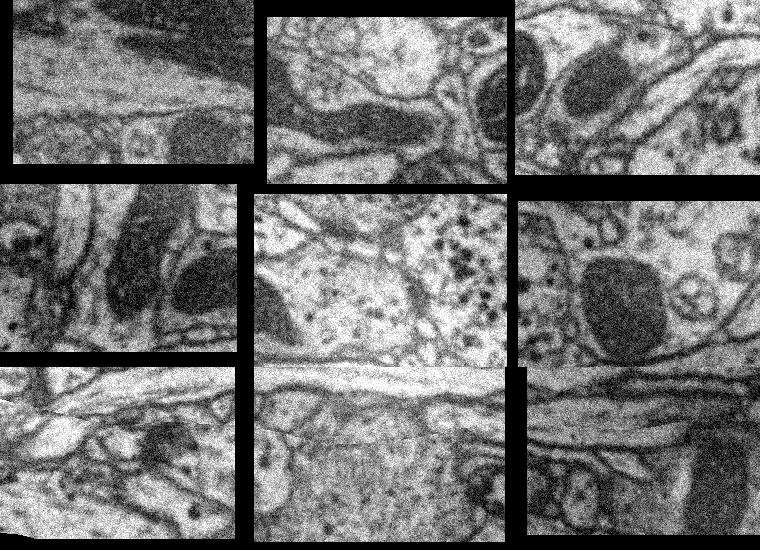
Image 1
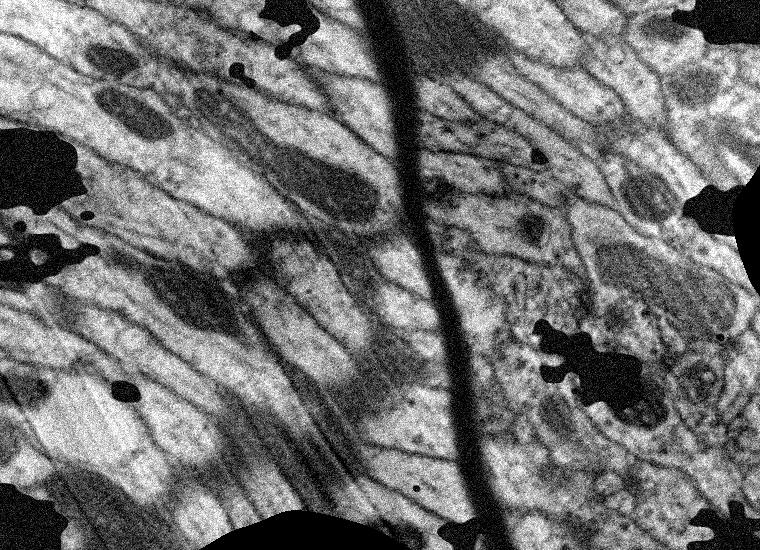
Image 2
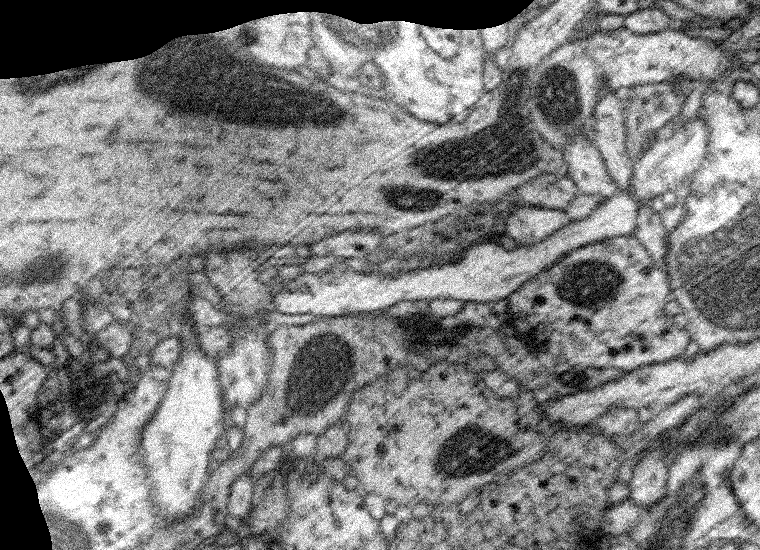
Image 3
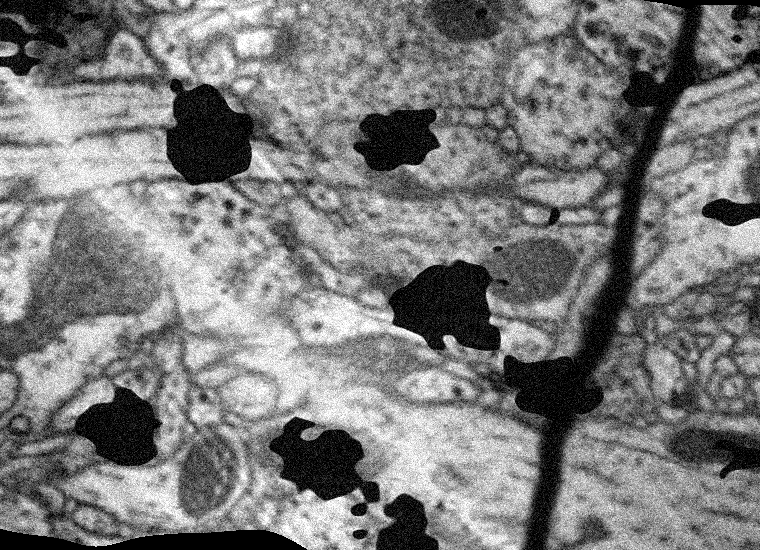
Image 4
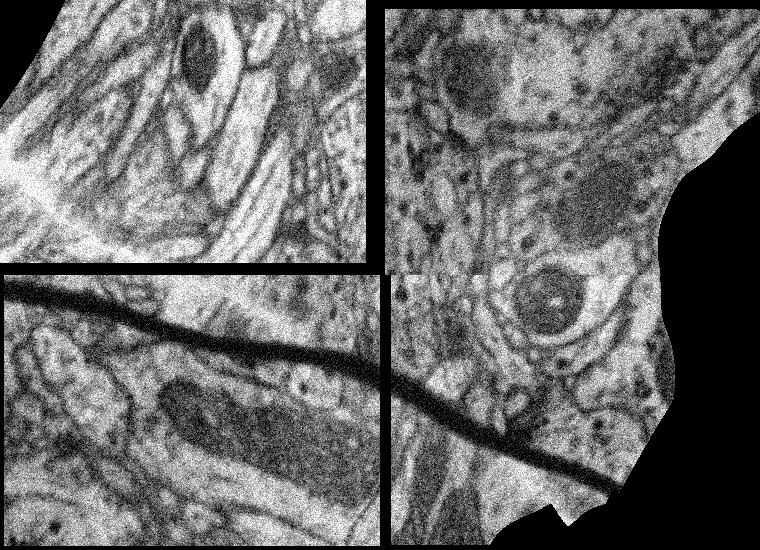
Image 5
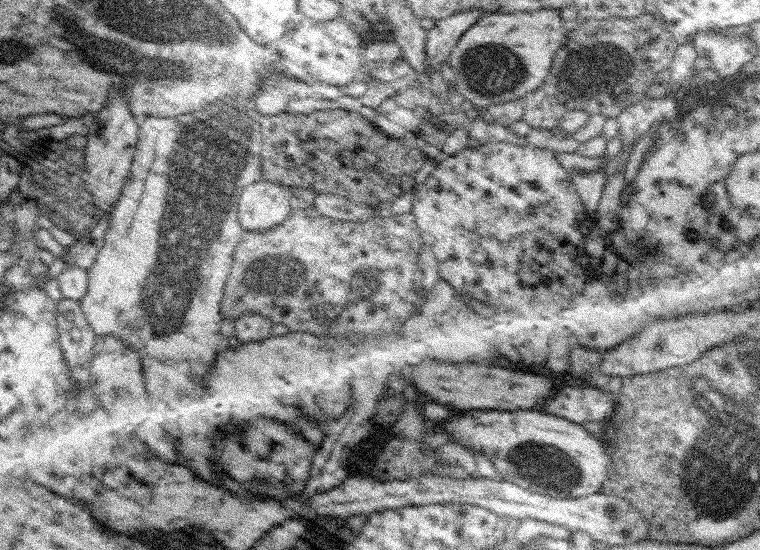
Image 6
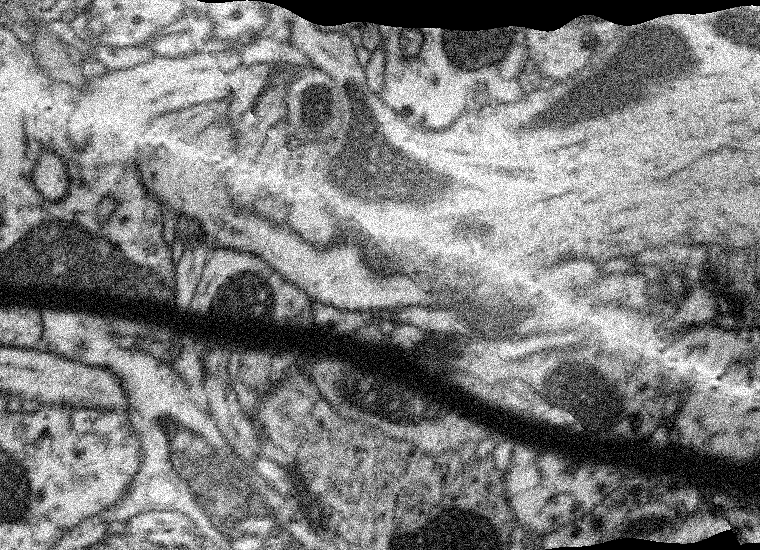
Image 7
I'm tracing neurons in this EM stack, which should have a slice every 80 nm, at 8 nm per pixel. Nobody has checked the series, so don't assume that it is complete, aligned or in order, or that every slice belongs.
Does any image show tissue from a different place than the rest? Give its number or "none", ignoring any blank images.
2

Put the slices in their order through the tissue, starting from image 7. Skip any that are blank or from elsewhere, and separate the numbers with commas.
7, 3, 4, 1, 5, 6

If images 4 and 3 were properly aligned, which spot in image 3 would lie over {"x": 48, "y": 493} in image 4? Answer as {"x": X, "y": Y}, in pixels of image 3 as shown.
{"x": 692, "y": 30}

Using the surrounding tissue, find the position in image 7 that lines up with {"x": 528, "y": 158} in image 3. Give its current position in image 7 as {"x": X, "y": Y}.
{"x": 352, "y": 175}

